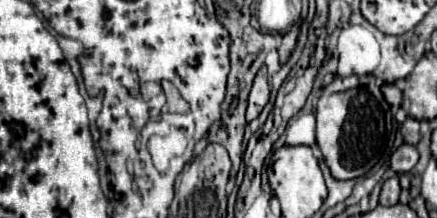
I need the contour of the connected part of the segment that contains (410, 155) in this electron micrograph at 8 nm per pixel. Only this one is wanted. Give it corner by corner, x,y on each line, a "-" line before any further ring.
403,143
393,155
391,155
391,169
395,171
395,173
407,173
407,171
411,171
413,167
415,167
415,163
419,161
419,153
417,153
417,149
413,147
413,145
407,145
407,143

